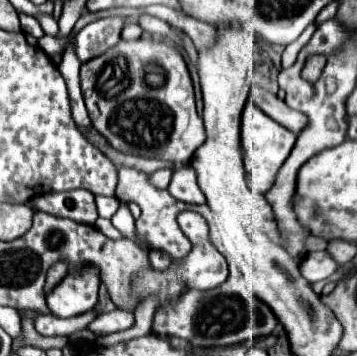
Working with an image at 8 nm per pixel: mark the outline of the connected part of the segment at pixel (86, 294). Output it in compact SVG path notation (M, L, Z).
M81 269L75 275L67 275L47 295L47 305L55 317L77 317L95 309L97 293L99 275L95 273L95 269Z

